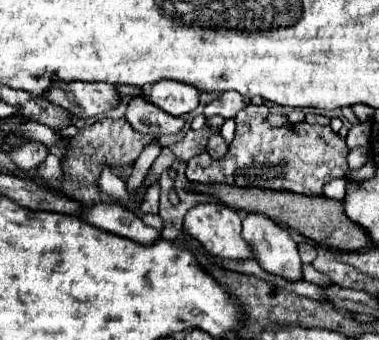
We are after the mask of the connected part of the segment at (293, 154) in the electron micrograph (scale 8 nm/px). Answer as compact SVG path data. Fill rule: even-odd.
M245 106L235 116L235 140L223 160L213 160L209 154L197 154L187 162L185 176L191 182L203 184L233 184L233 186L255 186L271 190L287 190L295 194L315 196L321 188L333 180L343 178L349 170L347 154L349 148L345 138L331 130L331 126L313 126L307 122L287 124L273 128L263 120L263 106Z

